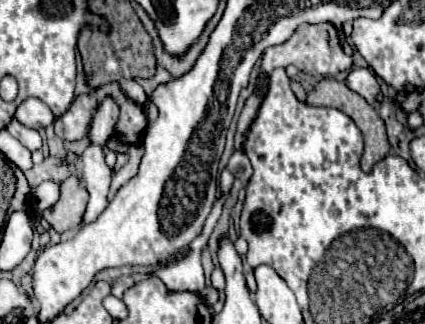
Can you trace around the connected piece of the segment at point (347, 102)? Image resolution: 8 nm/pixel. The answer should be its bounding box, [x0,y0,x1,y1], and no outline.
[306,78,390,172]

